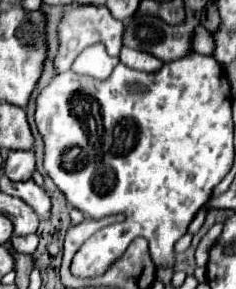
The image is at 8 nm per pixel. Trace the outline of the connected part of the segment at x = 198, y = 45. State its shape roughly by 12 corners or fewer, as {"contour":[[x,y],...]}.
{"contour":[[202,24],[192,48],[202,56],[214,54],[214,38]]}

